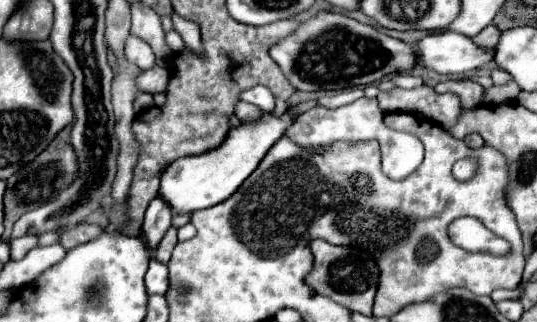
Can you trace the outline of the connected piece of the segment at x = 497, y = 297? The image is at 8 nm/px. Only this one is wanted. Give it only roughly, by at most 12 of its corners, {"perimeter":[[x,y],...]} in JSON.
{"perimeter":[[519,288],[498,289],[492,292],[491,299],[498,302],[517,299],[521,296]]}

